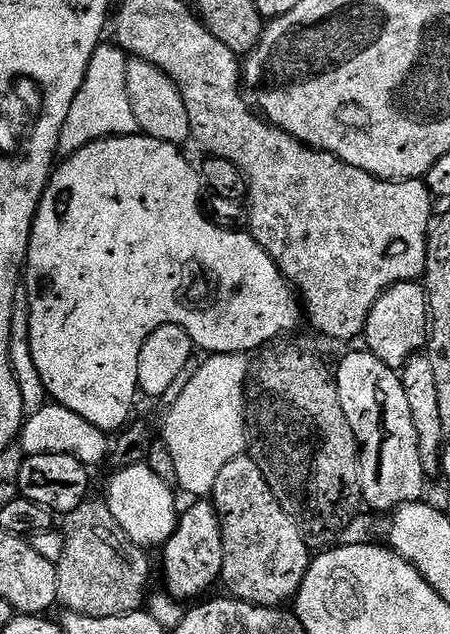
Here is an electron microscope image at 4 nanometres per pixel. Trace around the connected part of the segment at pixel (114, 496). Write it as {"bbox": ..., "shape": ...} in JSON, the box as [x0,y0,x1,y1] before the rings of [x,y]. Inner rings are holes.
{"bbox":[105,463,181,549],"shape":[[[146,463],[120,467],[112,476],[115,477],[107,484],[105,503],[113,518],[117,520],[117,525],[121,526],[129,539],[143,549],[158,549],[166,544],[173,530],[179,525],[181,515],[180,509],[175,509],[172,485],[162,481]]]}

